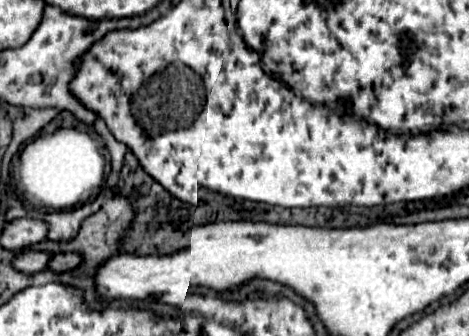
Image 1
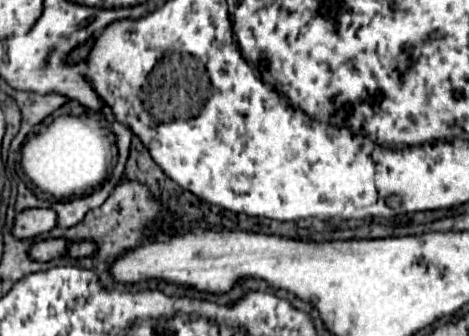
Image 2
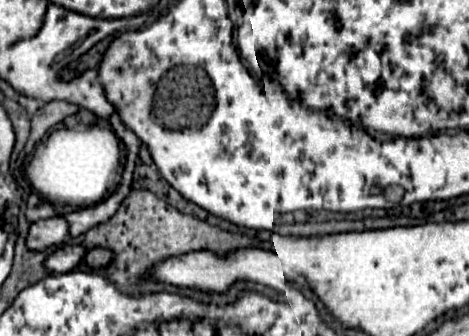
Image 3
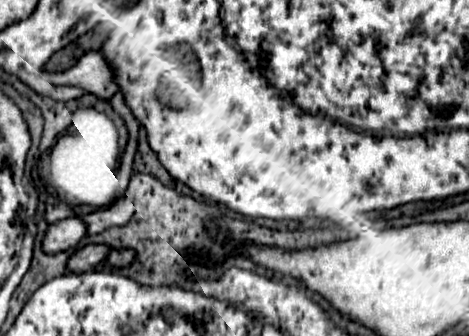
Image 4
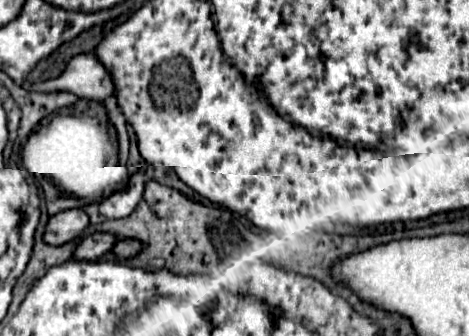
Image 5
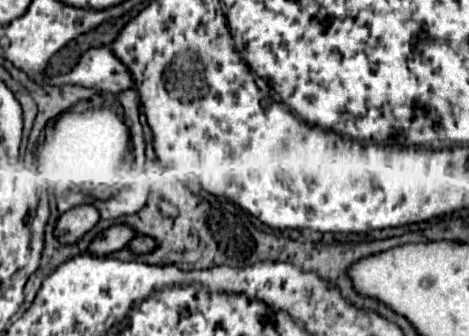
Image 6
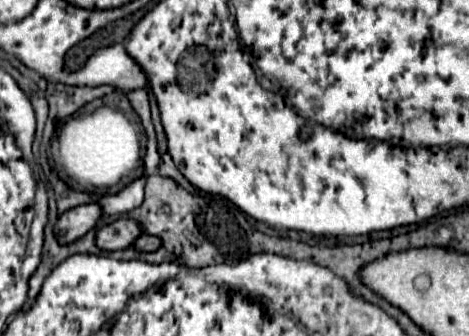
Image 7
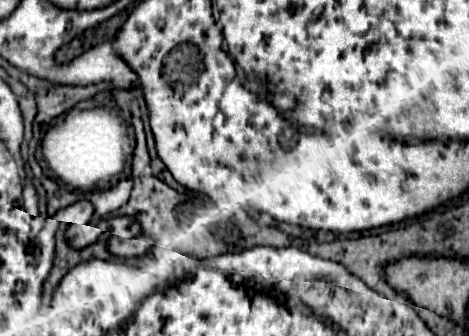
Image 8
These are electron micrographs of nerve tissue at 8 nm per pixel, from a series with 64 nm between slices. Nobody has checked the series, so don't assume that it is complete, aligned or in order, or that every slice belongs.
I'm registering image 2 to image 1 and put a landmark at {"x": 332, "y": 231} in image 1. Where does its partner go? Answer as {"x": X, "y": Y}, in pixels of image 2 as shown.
{"x": 330, "y": 242}

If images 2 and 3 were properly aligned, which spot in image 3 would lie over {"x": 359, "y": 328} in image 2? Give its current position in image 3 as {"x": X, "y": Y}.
{"x": 356, "y": 318}

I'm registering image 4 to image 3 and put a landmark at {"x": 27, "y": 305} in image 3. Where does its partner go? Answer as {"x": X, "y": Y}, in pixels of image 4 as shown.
{"x": 35, "y": 307}

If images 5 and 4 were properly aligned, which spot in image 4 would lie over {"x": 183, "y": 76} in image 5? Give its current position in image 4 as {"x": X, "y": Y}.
{"x": 187, "y": 63}

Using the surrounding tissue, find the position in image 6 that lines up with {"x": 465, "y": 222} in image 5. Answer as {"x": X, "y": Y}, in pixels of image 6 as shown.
{"x": 455, "y": 226}

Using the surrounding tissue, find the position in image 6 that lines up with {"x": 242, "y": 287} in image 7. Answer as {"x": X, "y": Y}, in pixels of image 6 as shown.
{"x": 249, "y": 288}

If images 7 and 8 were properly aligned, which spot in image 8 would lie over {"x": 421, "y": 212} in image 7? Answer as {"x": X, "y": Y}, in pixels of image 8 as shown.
{"x": 418, "y": 205}

